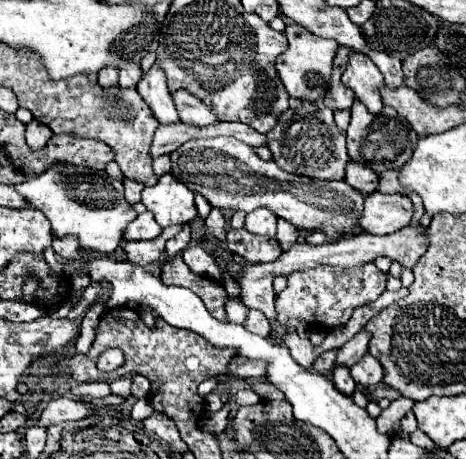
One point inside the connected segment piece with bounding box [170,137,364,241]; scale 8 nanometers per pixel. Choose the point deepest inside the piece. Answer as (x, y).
(228, 173)

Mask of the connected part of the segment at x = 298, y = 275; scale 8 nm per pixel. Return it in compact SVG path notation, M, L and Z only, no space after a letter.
M366 263L352 269L320 265L304 271L294 271L292 275L288 275L288 287L280 295L276 295L278 321L272 327L272 337L276 335L284 339L288 319L302 319L318 329L332 329L338 325L346 325L354 309L376 301L384 293L386 279L388 275L382 273L374 263Z

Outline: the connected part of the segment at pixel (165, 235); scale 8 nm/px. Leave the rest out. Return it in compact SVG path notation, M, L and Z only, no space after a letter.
M172 225L172 227L166 227L156 239L150 239L150 241L124 241L122 243L122 249L128 257L128 261L140 265L140 267L146 267L154 261L158 261L162 257L162 249L166 245L166 241L170 237L174 237L182 227L180 225Z

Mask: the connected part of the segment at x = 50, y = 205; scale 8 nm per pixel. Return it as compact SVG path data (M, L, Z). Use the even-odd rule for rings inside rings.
M60 163L52 165L42 175L16 185L16 191L20 191L20 195L24 195L32 207L36 207L48 217L52 225L52 233L56 237L76 235L80 239L80 245L84 249L94 251L96 255L112 255L114 249L124 239L124 231L128 223L136 219L136 212L140 214L147 211L141 201L130 205L124 199L122 183L112 179L104 171L98 173L92 169L60 165Z

